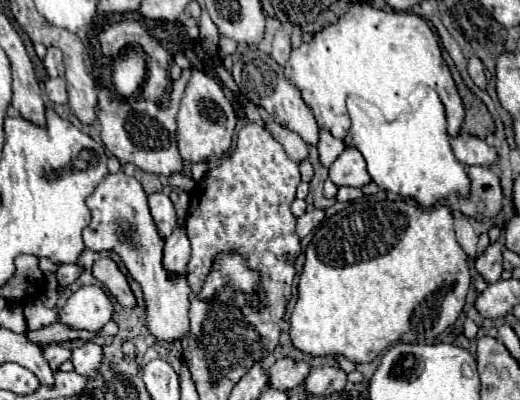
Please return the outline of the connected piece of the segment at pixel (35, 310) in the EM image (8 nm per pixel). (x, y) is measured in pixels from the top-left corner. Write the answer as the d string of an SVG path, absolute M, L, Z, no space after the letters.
M39 298L27 302L25 306L25 320L27 320L27 328L29 330L39 330L45 328L53 322L57 322L57 312L47 308Z

